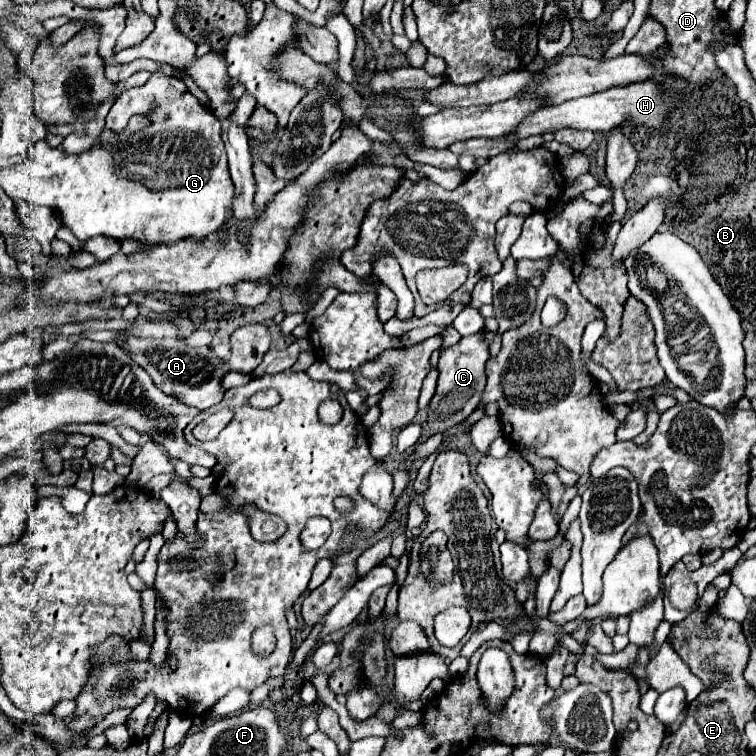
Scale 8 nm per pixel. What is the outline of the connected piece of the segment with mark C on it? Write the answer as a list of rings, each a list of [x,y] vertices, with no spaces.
[[[480,332],[472,336],[464,336],[456,346],[446,348],[440,354],[440,364],[438,364],[438,384],[436,384],[436,394],[428,404],[428,428],[438,428],[434,422],[442,422],[446,430],[458,426],[460,422],[470,416],[476,406],[480,404],[480,392],[484,390],[486,376],[484,376],[484,364],[488,360],[488,344],[480,340]]]

